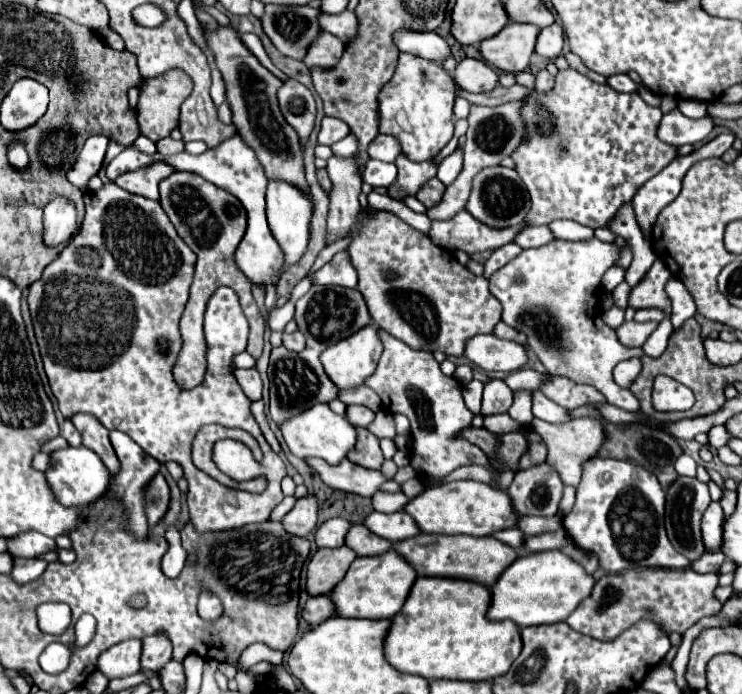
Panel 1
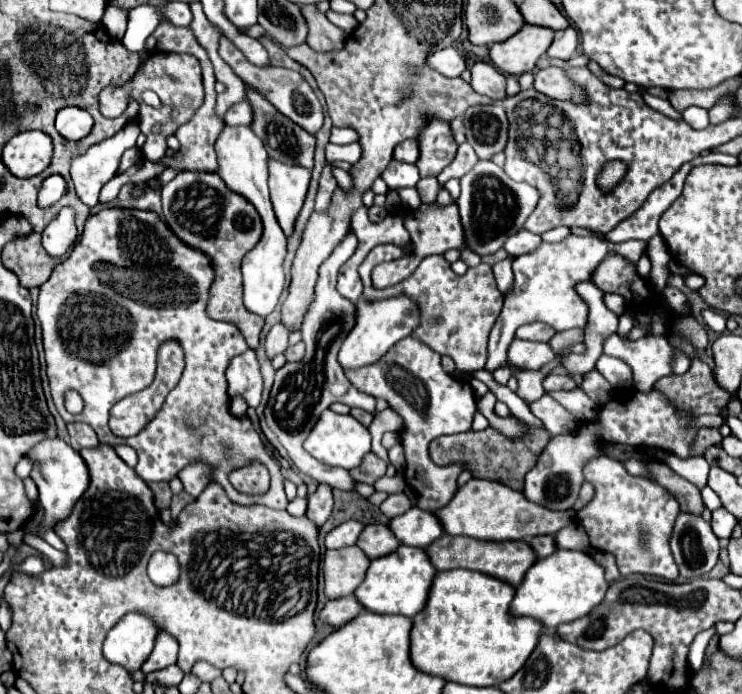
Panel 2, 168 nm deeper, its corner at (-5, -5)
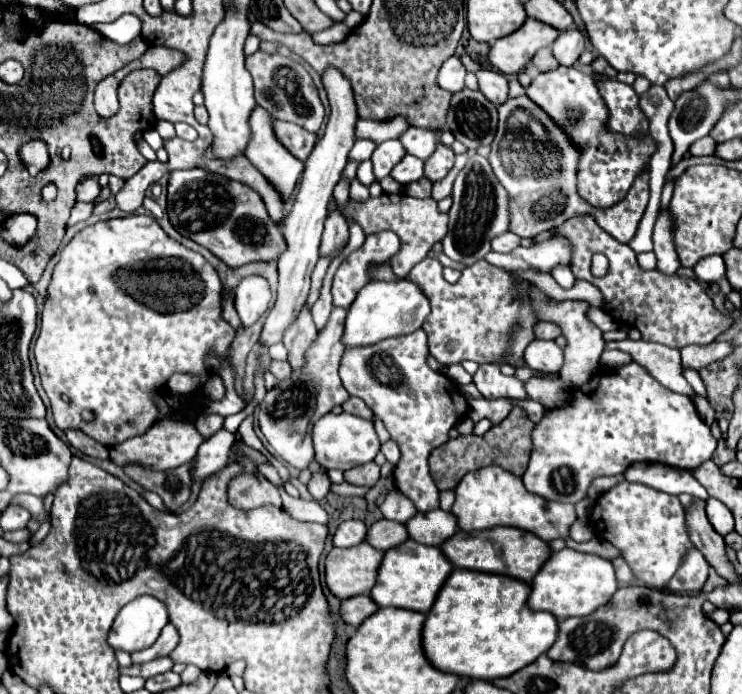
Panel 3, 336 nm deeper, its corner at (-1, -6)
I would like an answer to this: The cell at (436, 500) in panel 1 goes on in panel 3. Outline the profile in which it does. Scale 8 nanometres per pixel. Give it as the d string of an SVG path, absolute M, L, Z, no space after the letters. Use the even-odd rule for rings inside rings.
M488 466L476 472L468 472L462 478L462 482L456 486L456 502L450 512L456 516L458 530L462 532L476 532L476 530L482 532L496 526L510 526L510 528L532 532L546 542L554 538L562 538L566 546L570 548L576 546L576 542L568 538L570 526L574 524L574 518L576 518L574 504L548 502L536 494L530 494L524 488L522 478L510 472L504 472L504 468L498 468L498 466Z

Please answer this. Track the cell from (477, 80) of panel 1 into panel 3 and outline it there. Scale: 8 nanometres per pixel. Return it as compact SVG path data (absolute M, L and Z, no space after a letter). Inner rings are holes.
M478 70L478 88L480 92L494 102L496 106L500 106L502 102L508 100L508 78L496 70Z

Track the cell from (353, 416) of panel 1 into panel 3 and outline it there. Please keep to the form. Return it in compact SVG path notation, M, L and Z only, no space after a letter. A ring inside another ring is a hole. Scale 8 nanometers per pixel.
M352 396L348 402L344 402L342 408L344 408L344 412L354 414L354 416L360 416L360 418L364 418L364 420L372 420L372 418L374 418L372 410L370 410L360 398L356 398L356 396Z

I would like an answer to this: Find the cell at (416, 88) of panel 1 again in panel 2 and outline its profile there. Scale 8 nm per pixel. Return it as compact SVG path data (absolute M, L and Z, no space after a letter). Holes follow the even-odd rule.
M430 121L428 127L420 133L420 157L416 161L420 175L438 175L446 165L454 161L456 155L456 141L452 137L450 125L444 121Z

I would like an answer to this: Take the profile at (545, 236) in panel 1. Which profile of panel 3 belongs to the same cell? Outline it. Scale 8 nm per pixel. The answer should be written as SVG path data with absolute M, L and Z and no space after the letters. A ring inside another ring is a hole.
M514 232L502 234L502 236L498 236L498 238L492 240L492 250L494 250L494 252L500 252L500 254L508 254L508 252L512 252L514 248L520 246L520 240L522 240L522 238L520 238L518 234L514 234Z

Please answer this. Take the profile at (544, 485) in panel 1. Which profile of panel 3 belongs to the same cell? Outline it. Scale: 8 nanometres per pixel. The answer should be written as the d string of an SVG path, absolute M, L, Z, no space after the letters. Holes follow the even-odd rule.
M630 362L616 372L598 372L590 382L572 390L572 402L564 408L548 410L542 422L532 432L532 458L522 480L524 486L544 500L552 502L580 502L586 496L590 482L596 476L622 474L632 462L660 462L666 466L700 466L712 458L718 440L710 434L710 428L696 412L692 398L672 392L660 386L650 374Z

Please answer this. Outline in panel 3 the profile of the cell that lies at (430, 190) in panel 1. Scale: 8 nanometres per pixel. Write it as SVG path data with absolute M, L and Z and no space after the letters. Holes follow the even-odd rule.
M420 178L404 188L404 192L410 194L412 198L430 198L430 190L432 190L432 182L428 178Z

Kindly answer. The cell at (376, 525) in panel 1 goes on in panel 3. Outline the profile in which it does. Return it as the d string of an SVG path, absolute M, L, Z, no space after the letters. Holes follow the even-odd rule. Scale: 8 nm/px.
M438 508L432 512L418 512L404 526L408 530L408 536L418 544L440 546L456 532L456 518L452 518L450 512Z

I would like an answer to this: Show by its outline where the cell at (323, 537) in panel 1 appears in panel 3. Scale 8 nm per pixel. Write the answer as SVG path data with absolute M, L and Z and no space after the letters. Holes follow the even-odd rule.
M352 520L352 522L342 522L342 524L338 526L338 530L336 530L336 534L334 534L332 544L338 546L338 548L356 546L356 544L360 544L360 542L364 540L366 530L368 530L368 528L364 526L364 522L356 522L356 520Z

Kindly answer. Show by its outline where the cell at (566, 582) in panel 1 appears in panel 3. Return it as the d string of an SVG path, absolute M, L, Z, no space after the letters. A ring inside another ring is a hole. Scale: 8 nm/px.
M562 548L560 552L554 552L544 566L538 570L530 584L532 592L528 596L528 606L532 610L550 612L556 618L572 618L572 616L588 616L598 606L608 604L612 594L618 588L614 568L610 560L600 558L596 554L576 552L572 548Z

